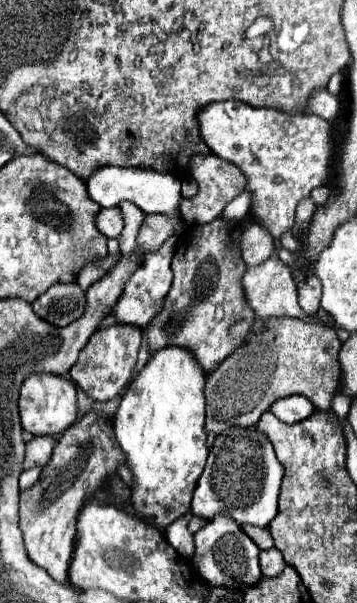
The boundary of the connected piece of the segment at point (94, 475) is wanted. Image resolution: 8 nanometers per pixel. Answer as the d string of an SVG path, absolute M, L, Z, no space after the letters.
M89 412L63 434L51 460L41 472L41 480L31 488L21 490L19 528L23 532L27 556L63 586L69 586L67 568L77 534L77 510L81 510L81 502L91 498L107 476L115 474L119 462L125 462L125 458L121 458L121 450L117 450L117 442L113 442L111 422Z

